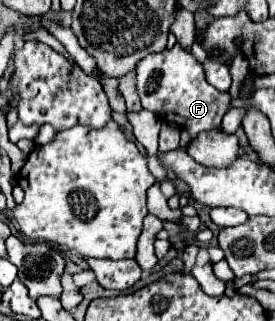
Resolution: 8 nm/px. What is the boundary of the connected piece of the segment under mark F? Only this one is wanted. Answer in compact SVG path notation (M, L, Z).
M179 45L161 53L147 55L137 65L137 89L141 95L143 109L153 111L167 123L185 127L191 135L197 135L199 131L217 129L225 111L231 105L229 93L221 93L213 85L209 85L201 63L191 53L183 51Z

